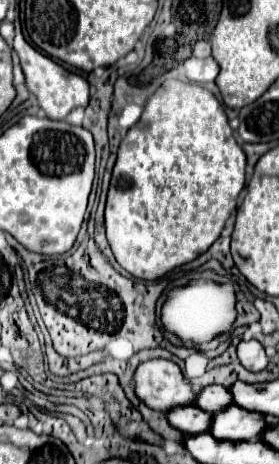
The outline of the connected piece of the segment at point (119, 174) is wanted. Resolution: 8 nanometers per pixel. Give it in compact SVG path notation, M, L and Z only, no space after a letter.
M164 80L144 106L142 118L118 148L106 200L106 236L116 262L134 278L156 280L204 254L220 236L244 186L246 156L234 142L222 104L198 84Z

